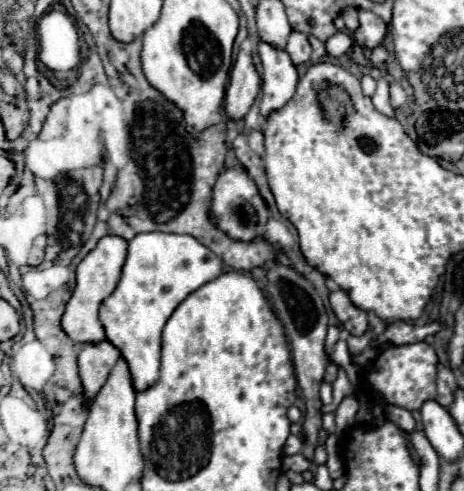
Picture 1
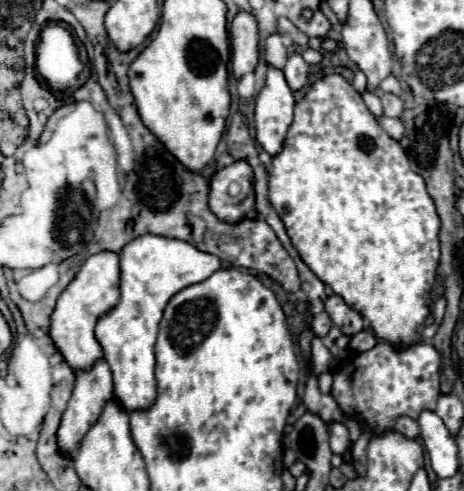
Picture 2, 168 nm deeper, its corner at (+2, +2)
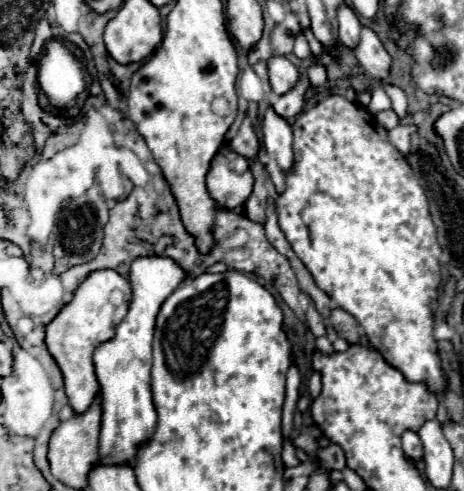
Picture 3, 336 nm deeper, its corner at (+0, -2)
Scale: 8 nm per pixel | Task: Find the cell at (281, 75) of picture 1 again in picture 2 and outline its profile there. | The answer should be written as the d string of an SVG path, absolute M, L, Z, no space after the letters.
M268 65L266 85L256 97L256 139L270 155L282 149L282 139L292 123L294 103L284 71Z

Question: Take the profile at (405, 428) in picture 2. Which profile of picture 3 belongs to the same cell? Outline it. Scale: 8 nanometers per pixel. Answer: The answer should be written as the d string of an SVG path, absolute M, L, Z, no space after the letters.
M406 431L402 435L402 449L404 449L406 457L410 457L412 461L422 459L422 443L420 443L420 437L414 431Z

